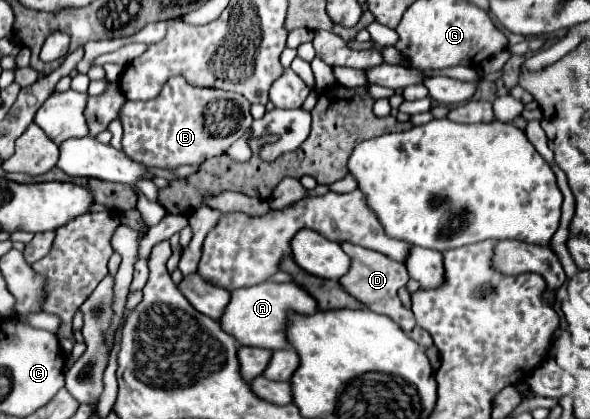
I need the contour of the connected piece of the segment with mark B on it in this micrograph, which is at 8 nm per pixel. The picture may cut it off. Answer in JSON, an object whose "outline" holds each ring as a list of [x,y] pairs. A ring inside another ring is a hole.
{"outline":[[[172,77],[162,93],[150,101],[126,101],[120,111],[124,127],[124,153],[148,167],[172,169],[180,165],[200,165],[224,153],[250,129],[250,103],[240,93],[192,87],[182,77]]]}

